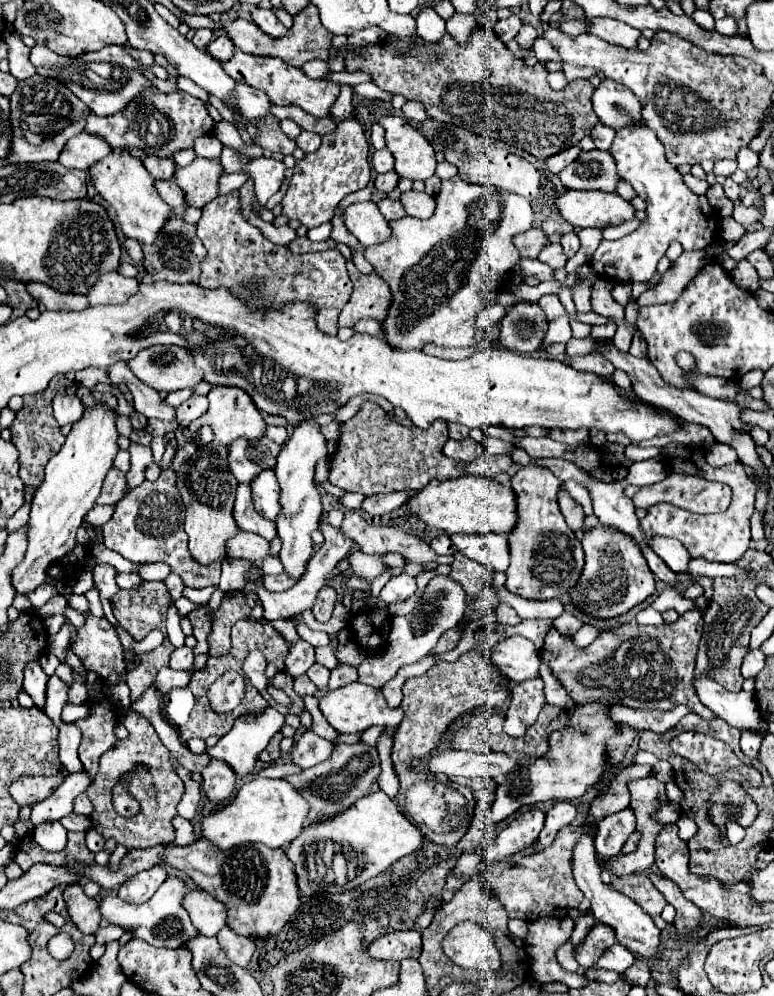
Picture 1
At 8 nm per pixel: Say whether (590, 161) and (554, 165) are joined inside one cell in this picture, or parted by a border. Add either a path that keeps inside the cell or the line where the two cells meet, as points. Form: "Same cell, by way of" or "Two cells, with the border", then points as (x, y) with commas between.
Two cells, with the border (558, 175), (568, 164), (576, 160), (581, 151)

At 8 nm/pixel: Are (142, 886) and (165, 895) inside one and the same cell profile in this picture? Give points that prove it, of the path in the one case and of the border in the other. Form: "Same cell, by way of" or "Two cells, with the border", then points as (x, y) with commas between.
Two cells, with the border (116, 892), (122, 900), (132, 904), (144, 904), (144, 902), (148, 902), (152, 898), (156, 890), (160, 888), (167, 878)

